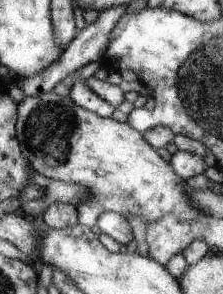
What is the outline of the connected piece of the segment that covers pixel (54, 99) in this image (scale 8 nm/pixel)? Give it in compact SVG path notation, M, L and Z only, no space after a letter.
M47 92L40 96L25 97L18 103L16 128L17 141L19 142L23 159L27 160L27 165L29 165L32 170L41 173L41 175L45 175L45 177L50 180L60 181L61 183L70 183L71 185L84 185L85 189L89 189L89 195L91 195L89 201L75 205L77 208L78 223L81 225L89 226L90 228L93 227L93 225L97 223L97 219L99 219L101 213L119 213L119 215L125 217L127 221L128 217L139 218L145 225L151 223L151 221L159 221L159 219L165 217L165 215L175 215L179 221L191 221L191 219L197 217L197 215L205 217L205 213L201 213L201 211L197 209L197 205L193 205L193 201L189 201L189 189L185 189L185 187L187 187L186 180L181 179L181 177L173 171L170 161L165 161L165 159L159 155L158 150L151 147L149 143L146 143L143 134L139 133L136 129L133 129L127 122L122 123L113 118L99 117L99 115L95 115L95 113L91 113L90 111L75 105L69 96L60 96L55 94L55 92Z

